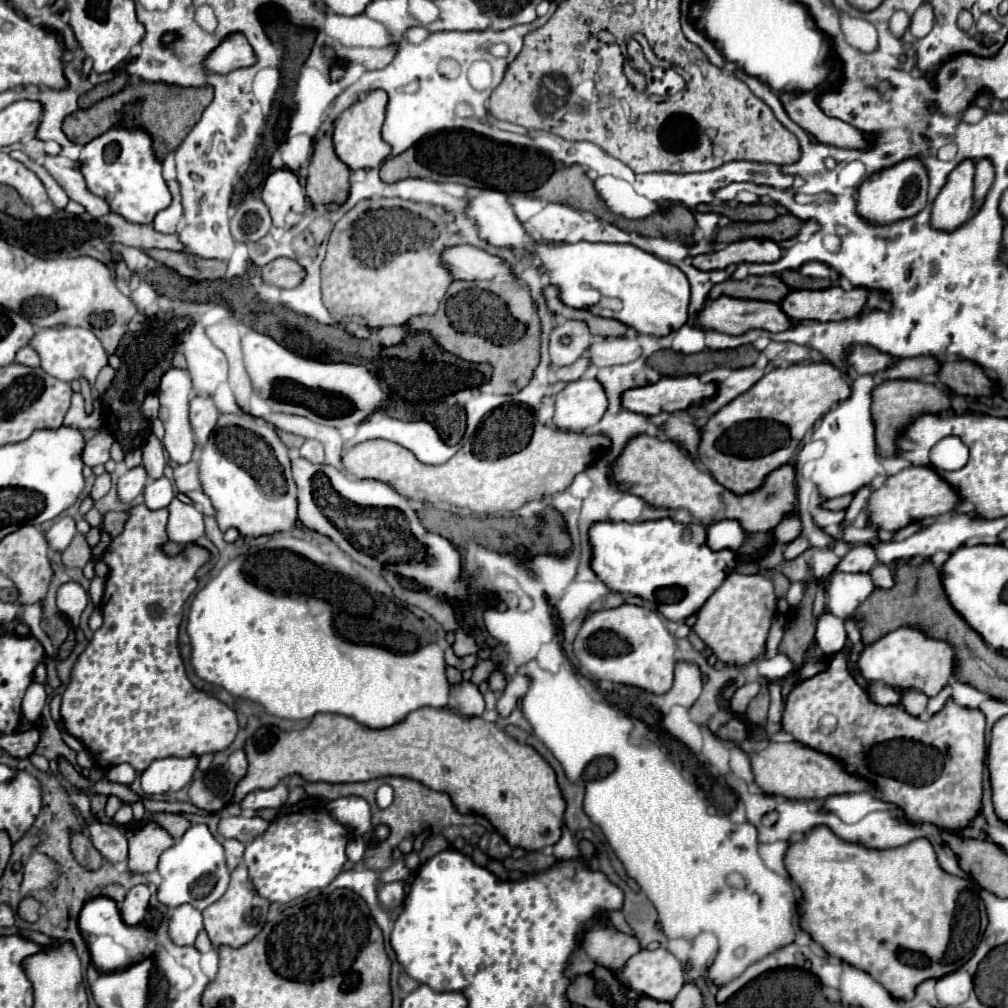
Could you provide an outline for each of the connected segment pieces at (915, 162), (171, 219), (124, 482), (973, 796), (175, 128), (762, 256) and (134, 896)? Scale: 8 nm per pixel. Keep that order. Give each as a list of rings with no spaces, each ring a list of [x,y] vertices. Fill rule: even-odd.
[[[905,158],[889,168],[883,168],[871,174],[859,188],[857,188],[857,212],[875,224],[895,222],[899,218],[915,216],[923,206],[927,206],[927,170],[919,158]]]
[[[169,180],[167,182],[169,186],[169,192],[173,196],[173,202],[169,208],[161,210],[155,220],[153,220],[153,228],[157,232],[163,232],[163,234],[175,234],[177,232],[177,226],[183,218],[183,206],[181,206],[181,188],[179,188],[179,182],[177,180]]]
[[[137,466],[137,468],[133,468],[133,470],[127,470],[127,472],[119,478],[119,482],[117,482],[117,486],[119,486],[119,498],[121,498],[123,502],[135,500],[135,498],[143,492],[147,480],[149,480],[149,476],[147,476],[145,466]]]
[[[847,648],[839,650],[827,660],[827,668],[793,686],[785,710],[783,710],[783,730],[789,732],[797,742],[811,746],[819,752],[841,758],[849,772],[859,774],[875,784],[877,796],[881,800],[893,802],[899,810],[907,814],[909,820],[921,824],[935,824],[949,832],[961,832],[967,828],[979,814],[983,800],[983,770],[985,770],[985,718],[979,710],[969,710],[953,700],[943,706],[939,714],[933,714],[929,720],[919,720],[917,716],[907,714],[901,706],[881,706],[869,700],[867,690],[863,690],[855,676],[847,668],[849,652]],[[833,716],[837,720],[831,732],[821,732],[821,718]],[[935,748],[943,758],[943,770],[935,778]]]
[[[131,84],[125,86],[121,92],[103,98],[101,102],[93,104],[87,110],[77,110],[75,114],[69,114],[63,120],[63,132],[65,136],[79,146],[89,144],[93,138],[105,134],[107,130],[121,126],[125,130],[141,128],[149,132],[153,140],[153,150],[159,162],[165,160],[167,154],[171,154],[183,138],[189,134],[189,130],[199,122],[205,106],[209,106],[213,98],[213,90],[209,86],[205,88],[181,88],[181,86],[167,86],[167,84]]]
[[[749,238],[741,242],[733,242],[725,248],[719,248],[713,254],[701,254],[693,258],[693,266],[699,270],[721,270],[731,264],[743,262],[779,262],[783,256],[783,248],[765,238]]]
[[[135,886],[129,890],[127,898],[123,900],[119,912],[121,912],[121,918],[131,924],[131,926],[137,926],[137,924],[143,924],[145,916],[147,916],[147,908],[149,908],[149,888],[147,886]]]

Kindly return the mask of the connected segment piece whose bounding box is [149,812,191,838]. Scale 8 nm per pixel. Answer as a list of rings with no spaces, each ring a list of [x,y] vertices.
[[[159,812],[159,814],[151,814],[149,820],[159,822],[173,838],[181,838],[185,834],[185,830],[191,826],[191,822],[183,816],[183,814],[167,814],[167,812]]]

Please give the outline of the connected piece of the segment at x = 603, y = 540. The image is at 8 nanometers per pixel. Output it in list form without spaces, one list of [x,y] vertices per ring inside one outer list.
[[[671,518],[663,520],[651,520],[651,522],[597,522],[589,530],[589,538],[593,544],[593,572],[613,590],[621,594],[635,594],[645,600],[649,600],[653,606],[659,608],[659,612],[667,620],[685,620],[701,610],[701,606],[707,602],[707,598],[723,584],[723,580],[735,570],[737,560],[733,550],[711,550],[705,542],[705,530],[695,528],[695,524],[689,524],[691,528],[691,540],[681,540],[681,530],[685,524],[679,524]]]

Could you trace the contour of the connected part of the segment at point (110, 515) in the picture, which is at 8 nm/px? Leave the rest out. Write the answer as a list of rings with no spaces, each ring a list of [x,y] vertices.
[[[105,512],[103,514],[103,526],[111,536],[117,536],[123,530],[125,520],[127,520],[127,514],[123,512]]]

